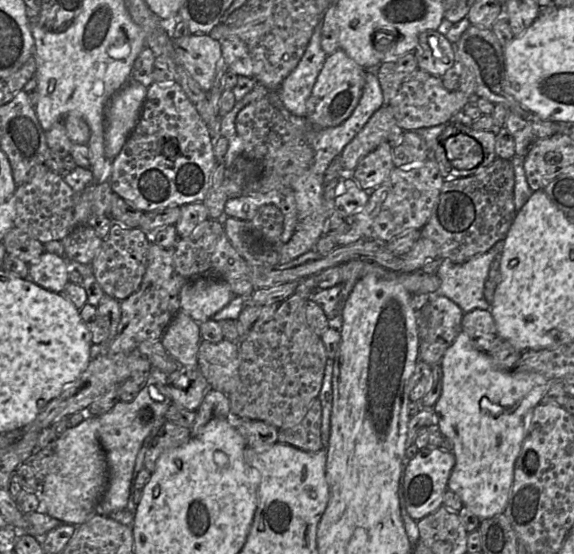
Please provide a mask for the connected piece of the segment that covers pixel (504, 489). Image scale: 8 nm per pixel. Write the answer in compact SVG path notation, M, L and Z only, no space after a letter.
M463 330L458 334L454 342L444 353L440 365L443 372L442 391L439 399L435 403L433 410L437 416L437 425L441 433L450 441L451 451L455 456L455 465L450 474L448 489L454 491L461 499L464 506L471 510L481 521L492 518L505 512L511 488L514 480L514 466L519 456L523 441L527 435L530 420L534 408L541 403L543 396L547 393L554 381L536 372L515 372L513 370L498 369L493 363L489 354L477 350L468 334Z

